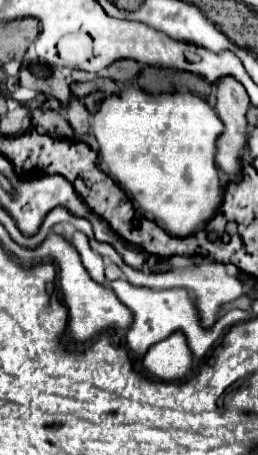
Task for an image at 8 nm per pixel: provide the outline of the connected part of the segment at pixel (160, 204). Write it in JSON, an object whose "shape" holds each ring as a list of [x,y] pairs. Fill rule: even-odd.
{"shape":[[[126,88],[120,96],[102,100],[98,112],[92,114],[92,134],[98,142],[98,156],[102,170],[126,190],[134,210],[144,218],[156,222],[162,230],[176,238],[192,236],[208,220],[214,218],[222,204],[222,186],[216,168],[216,140],[224,126],[206,100],[192,92],[172,92],[162,96],[148,96],[142,90]]]}

